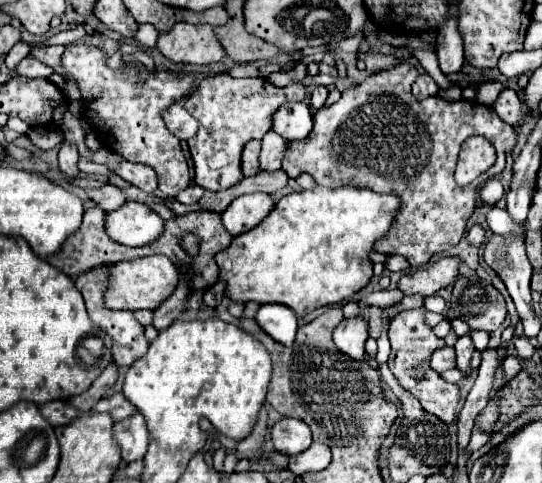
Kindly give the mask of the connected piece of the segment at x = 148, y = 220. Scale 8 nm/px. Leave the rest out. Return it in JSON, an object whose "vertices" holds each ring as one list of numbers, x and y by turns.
{"vertices":[[124,203,106,219,108,235,128,247,142,247,164,233,164,219,146,203]]}

